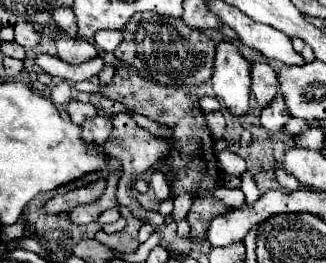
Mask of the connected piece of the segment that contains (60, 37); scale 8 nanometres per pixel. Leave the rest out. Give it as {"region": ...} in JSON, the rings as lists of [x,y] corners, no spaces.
{"region":[[[64,31],[56,33],[56,49],[58,49],[58,57],[72,65],[80,65],[80,63],[96,57],[96,47],[90,41],[80,39],[80,37],[72,39]]]}

